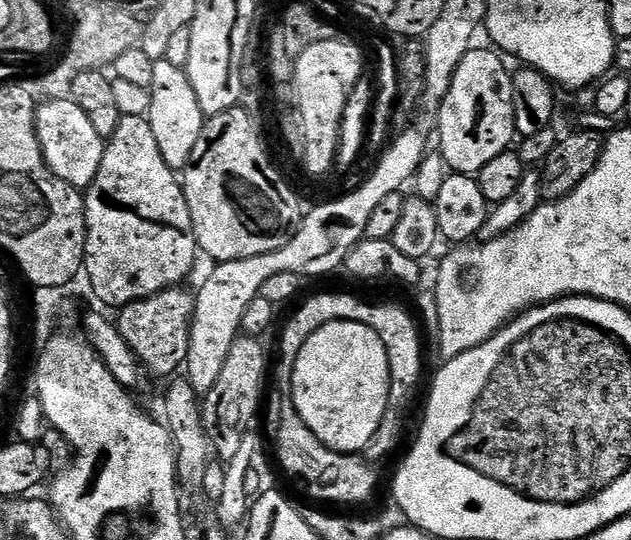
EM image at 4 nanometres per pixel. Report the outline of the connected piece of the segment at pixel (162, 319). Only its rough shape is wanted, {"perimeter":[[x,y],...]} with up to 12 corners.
{"perimeter":[[161,291],[115,322],[146,372],[188,360],[197,300]]}

